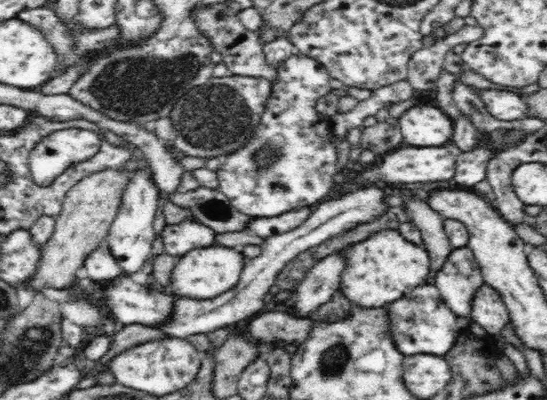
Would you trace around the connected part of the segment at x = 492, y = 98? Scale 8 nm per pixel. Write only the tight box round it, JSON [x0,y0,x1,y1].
[474,89,528,121]

